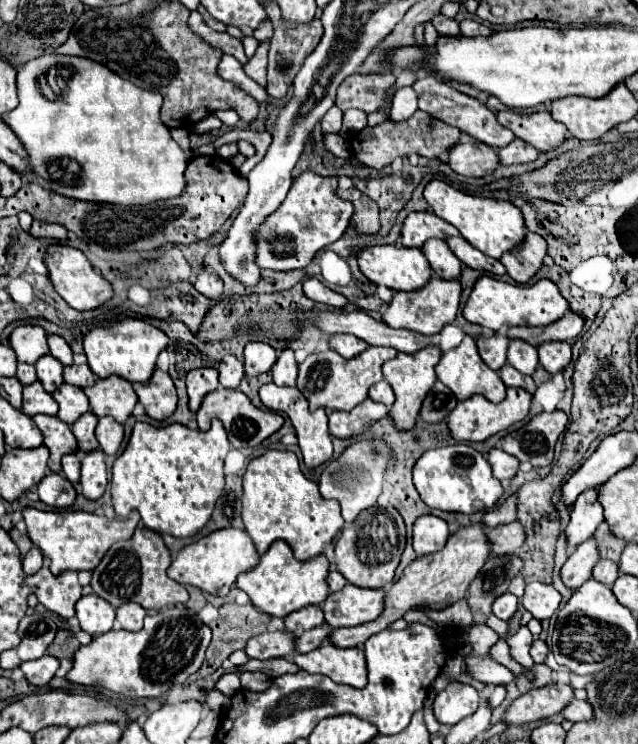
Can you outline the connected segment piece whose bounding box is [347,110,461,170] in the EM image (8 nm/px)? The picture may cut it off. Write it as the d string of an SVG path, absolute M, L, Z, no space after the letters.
M417 110L409 120L403 120L403 122L385 120L379 126L373 126L373 128L367 126L361 132L357 132L355 136L351 136L347 142L351 146L351 154L357 160L361 160L363 164L367 164L375 170L381 170L381 168L389 166L395 158L403 158L409 154L419 154L425 158L441 158L441 154L451 150L451 146L455 146L459 140L461 140L459 130L455 130L453 126L447 126L445 122L437 122L429 114Z

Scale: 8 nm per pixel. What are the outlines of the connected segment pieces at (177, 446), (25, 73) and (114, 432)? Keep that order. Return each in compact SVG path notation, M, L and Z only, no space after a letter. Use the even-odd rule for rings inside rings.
M213 420L207 432L189 430L183 424L155 428L137 422L125 452L111 470L115 514L127 518L131 510L137 510L149 530L175 538L195 536L211 518L215 502L223 492L223 460L229 450L231 444L219 420Z
M49 54L39 56L17 68L17 88L19 106L7 112L3 118L11 130L19 136L23 146L29 150L29 160L33 164L35 176L45 180L45 188L75 200L87 202L107 202L121 206L145 206L155 200L175 198L185 188L183 172L191 160L191 152L183 152L179 144L171 138L169 128L163 126L159 118L161 96L155 92L137 88L135 84L119 78L109 68L93 62L89 58ZM53 66L65 66L71 70L67 78L67 88L55 100L43 96L39 88L39 78L47 74Z
M109 416L99 418L95 434L97 434L99 446L105 454L115 454L123 442L123 426Z

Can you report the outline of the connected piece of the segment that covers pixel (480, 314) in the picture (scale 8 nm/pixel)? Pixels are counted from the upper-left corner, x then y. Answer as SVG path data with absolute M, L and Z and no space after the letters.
M483 276L477 280L463 308L463 316L473 324L479 324L483 328L497 332L503 328L503 324L505 326L549 326L551 322L557 322L567 310L569 310L569 302L561 296L559 288L551 280L539 280L533 286L519 286L519 284L507 284L491 276Z

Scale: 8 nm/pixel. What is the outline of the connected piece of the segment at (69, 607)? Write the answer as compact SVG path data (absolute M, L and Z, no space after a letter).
M43 566L37 574L27 576L25 584L35 588L37 600L47 610L67 620L75 616L75 602L81 598L77 572L63 572L61 576L53 576L51 570Z

